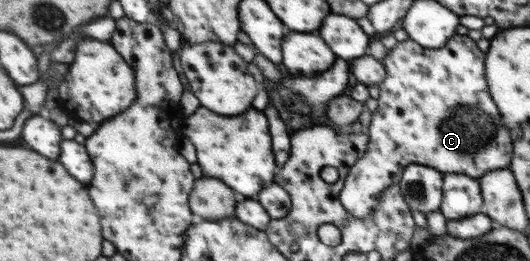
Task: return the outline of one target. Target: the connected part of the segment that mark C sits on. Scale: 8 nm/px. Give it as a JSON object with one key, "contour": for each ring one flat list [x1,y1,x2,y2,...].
{"contour":[[468,36,450,38,442,48,423,47,412,39,397,42,381,61,386,77,378,85,378,108,372,113,368,128,369,144,362,162,350,169,341,189,340,199,345,209,356,218,365,219,375,211,378,199,389,186,398,183,409,165,434,167,442,173,470,174,480,179,493,169,508,169,513,160,513,139,504,128,500,112,492,102,484,78,484,52]]}

